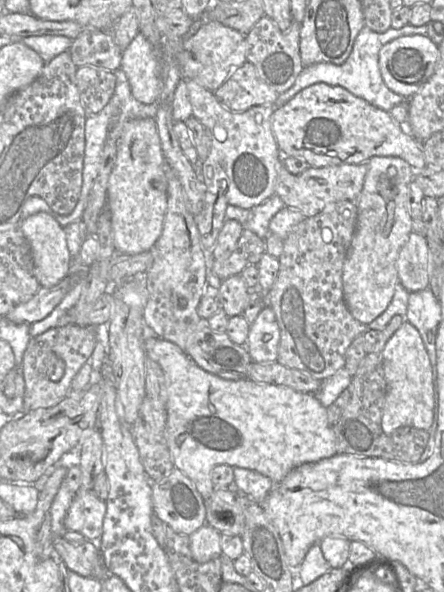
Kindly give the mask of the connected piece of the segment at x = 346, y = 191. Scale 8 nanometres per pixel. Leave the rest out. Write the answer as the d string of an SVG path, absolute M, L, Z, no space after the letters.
M281 163L275 183L275 194L282 199L286 206L297 209L305 217L311 217L335 202L356 201L363 188L366 173L366 163L360 163L308 167L302 173L294 175Z

